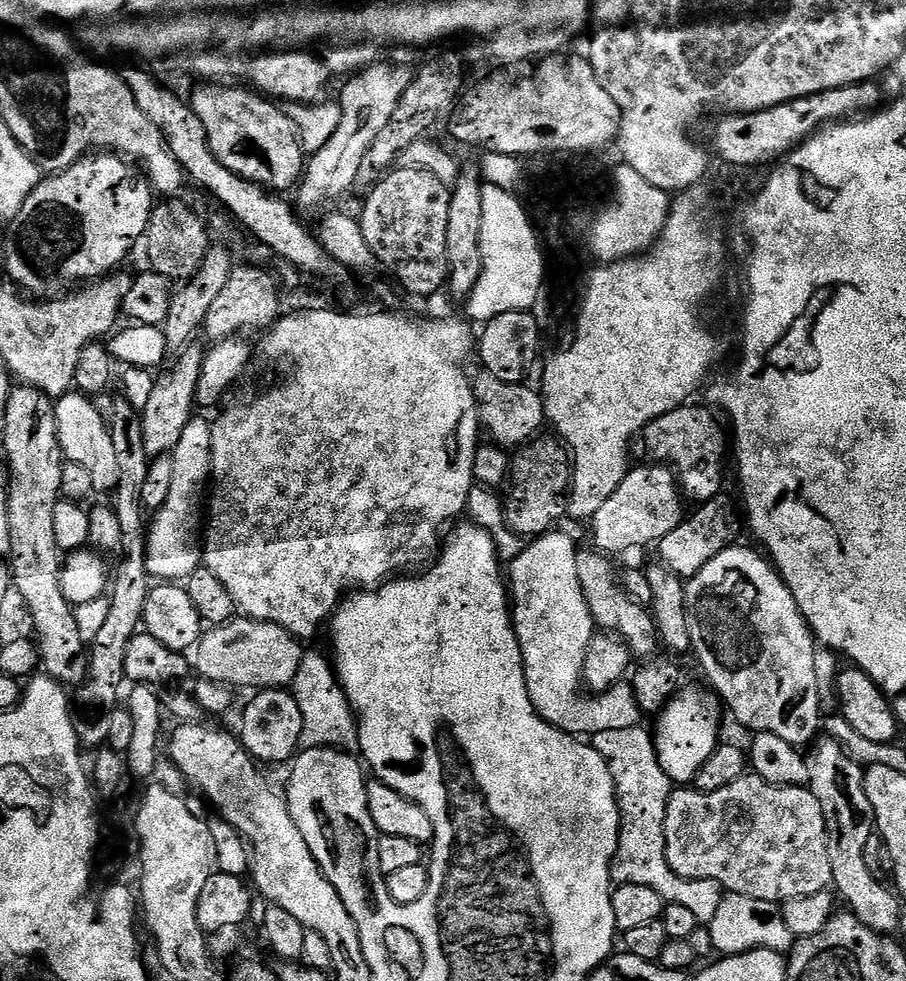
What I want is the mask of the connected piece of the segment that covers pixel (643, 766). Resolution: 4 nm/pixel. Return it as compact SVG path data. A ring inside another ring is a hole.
M620 728L616 740L602 744L610 774L616 783L620 811L620 844L612 859L613 885L637 884L658 890L665 904L681 904L690 909L701 926L708 926L721 906L725 890L713 880L687 880L670 868L666 856L666 806L674 785L658 762L653 733L644 728Z

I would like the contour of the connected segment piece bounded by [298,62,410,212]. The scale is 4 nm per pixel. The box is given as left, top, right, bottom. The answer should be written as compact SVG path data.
M374 62L345 83L349 84L345 86L344 93L338 96L341 106L338 128L330 140L307 161L302 183L298 188L301 209L304 207L308 212L316 212L323 204L328 204L355 189L355 178L361 169L362 158L371 149L374 138L385 129L386 122L393 117L409 81L409 77L404 77L396 67L384 62Z

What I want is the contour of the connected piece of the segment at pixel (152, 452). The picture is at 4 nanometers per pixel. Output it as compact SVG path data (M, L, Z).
M189 346L175 357L176 365L155 381L150 400L142 410L142 432L145 434L146 454L149 458L171 453L178 446L178 438L182 438L182 430L186 430L188 423L194 419L192 408L197 407L198 378L202 374L206 355L203 347L196 347Z

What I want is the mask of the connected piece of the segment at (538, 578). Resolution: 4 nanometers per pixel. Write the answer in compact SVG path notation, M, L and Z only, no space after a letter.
M551 530L533 539L508 566L510 604L516 636L523 654L527 692L534 703L535 712L545 722L570 733L577 738L592 738L600 732L600 724L612 724L618 708L633 707L635 692L630 682L621 682L603 693L593 695L592 700L580 700L578 688L582 686L585 656L589 644L596 635L596 623L590 614L589 604L578 581L578 545L573 538L559 530Z

